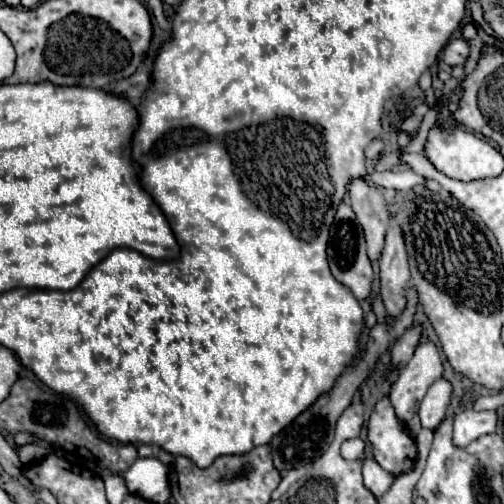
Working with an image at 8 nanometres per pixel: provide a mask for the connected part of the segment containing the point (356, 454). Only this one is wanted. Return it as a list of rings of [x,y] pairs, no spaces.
[[[347,440],[347,442],[343,442],[341,454],[343,454],[343,458],[347,458],[347,460],[357,460],[357,458],[361,458],[361,456],[363,456],[363,442],[359,442],[359,440]]]

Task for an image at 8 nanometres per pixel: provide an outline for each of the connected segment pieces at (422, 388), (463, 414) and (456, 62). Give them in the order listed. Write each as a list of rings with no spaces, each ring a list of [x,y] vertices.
[[[433,342],[419,344],[411,362],[401,370],[399,380],[391,386],[389,400],[397,416],[407,424],[419,410],[427,388],[443,376],[439,348]]]
[[[463,408],[461,412],[455,414],[453,422],[453,440],[461,448],[467,446],[471,440],[495,432],[497,426],[497,412],[495,410],[473,410],[473,408]]]
[[[453,38],[443,48],[443,62],[449,66],[465,66],[469,58],[469,44],[465,38]]]

